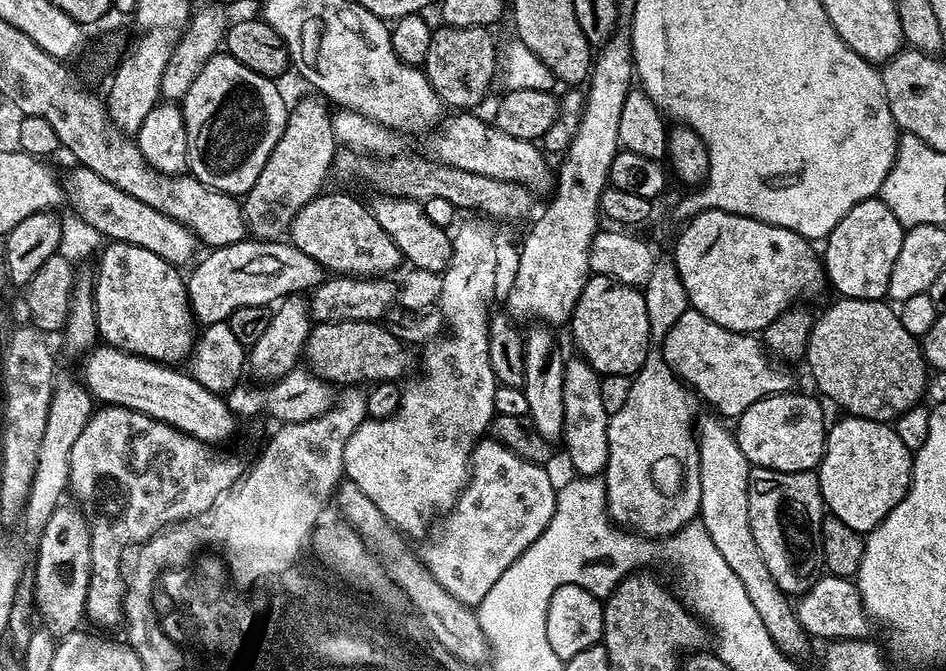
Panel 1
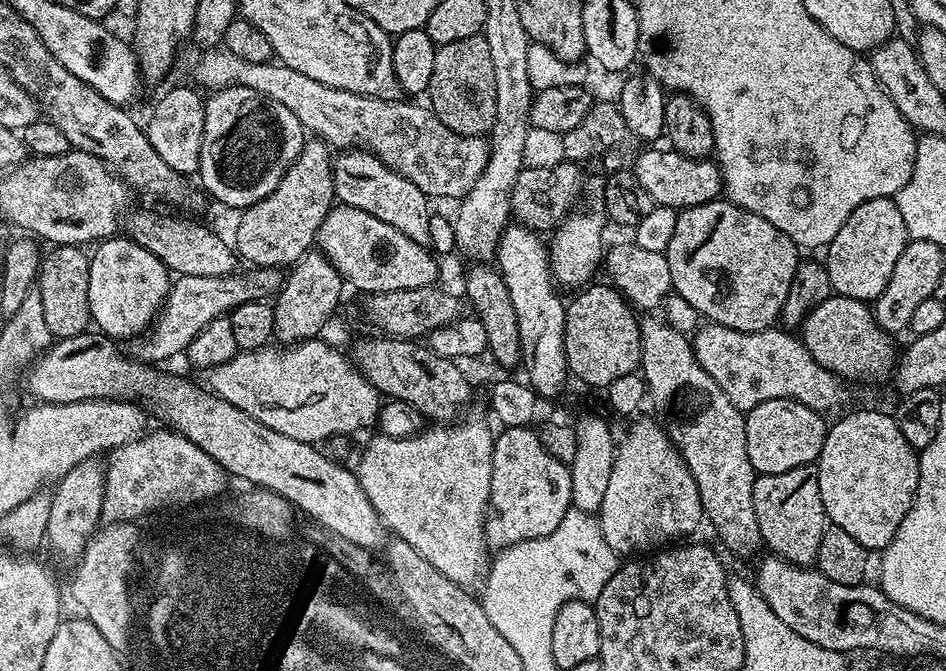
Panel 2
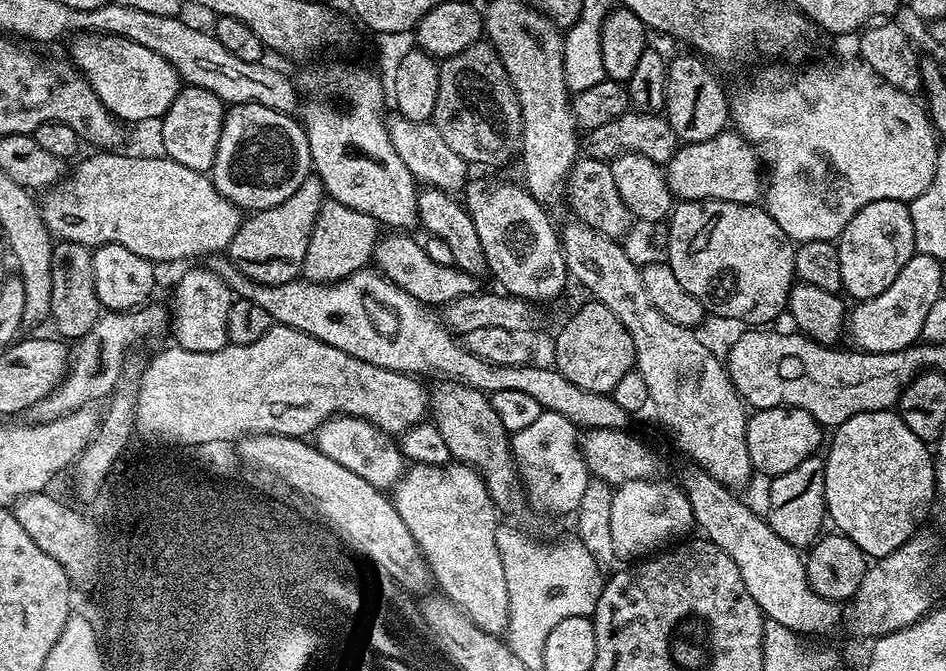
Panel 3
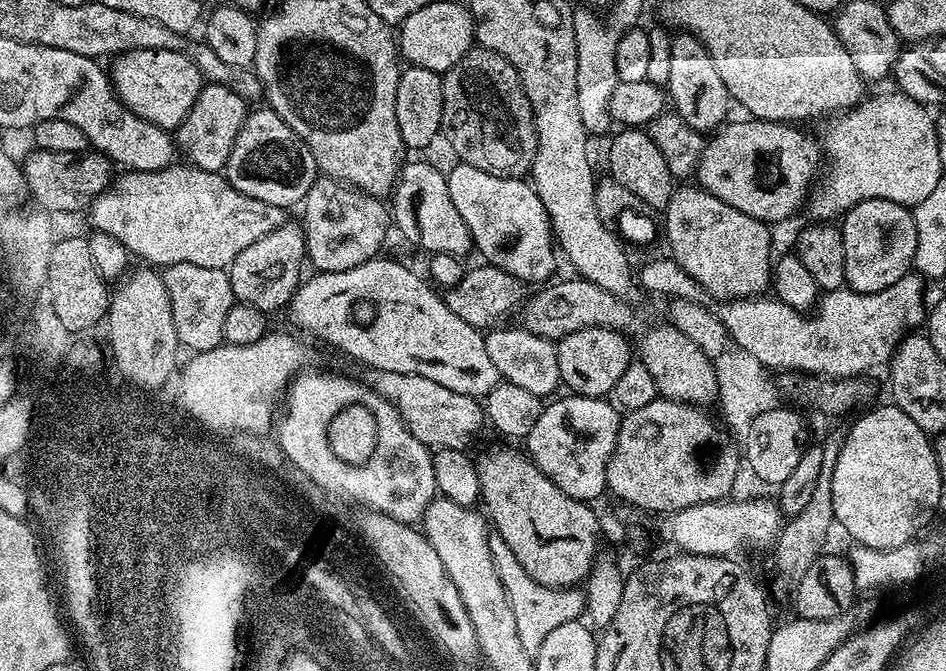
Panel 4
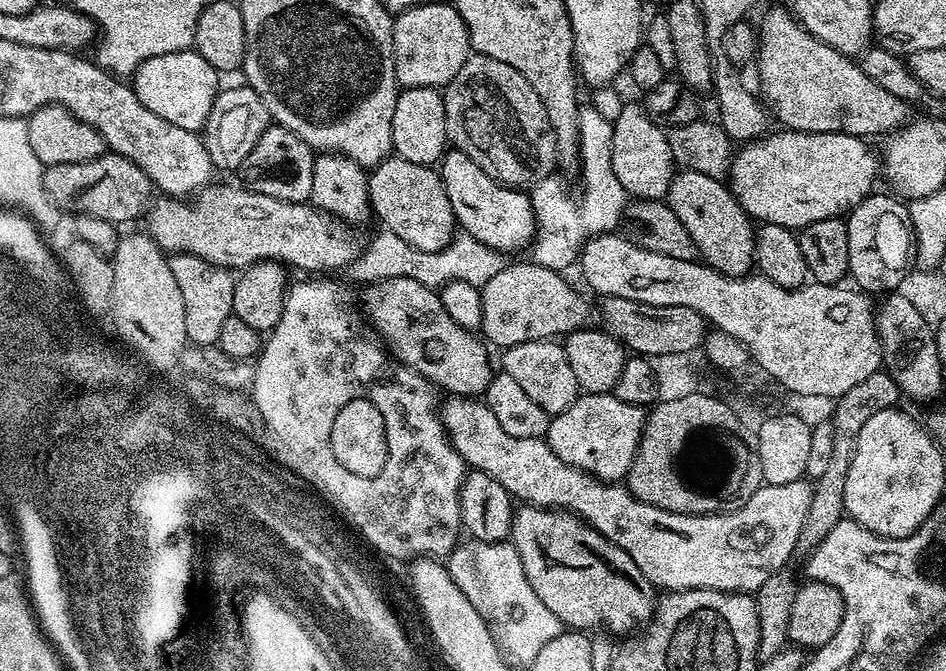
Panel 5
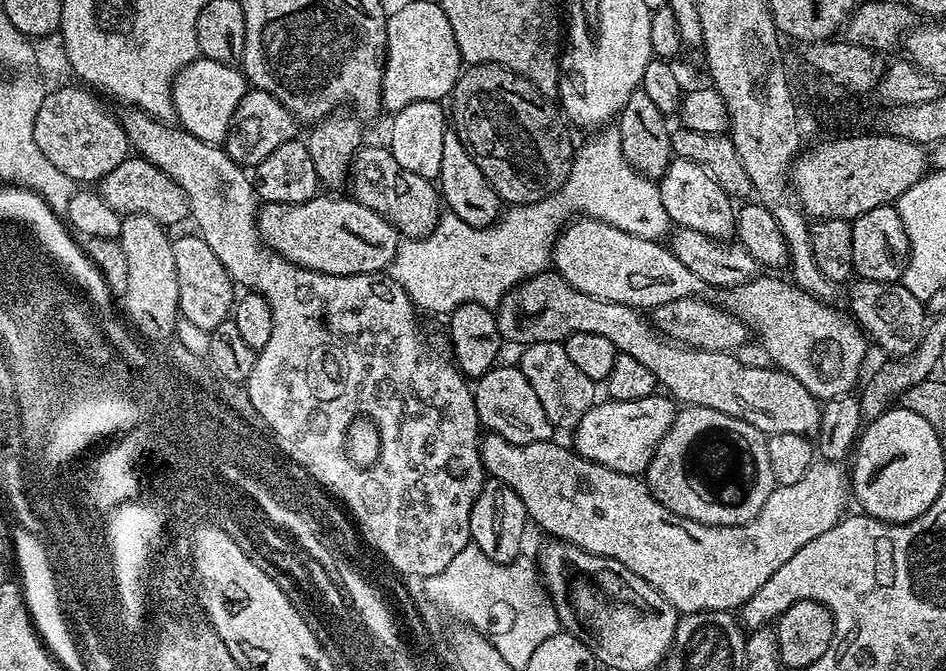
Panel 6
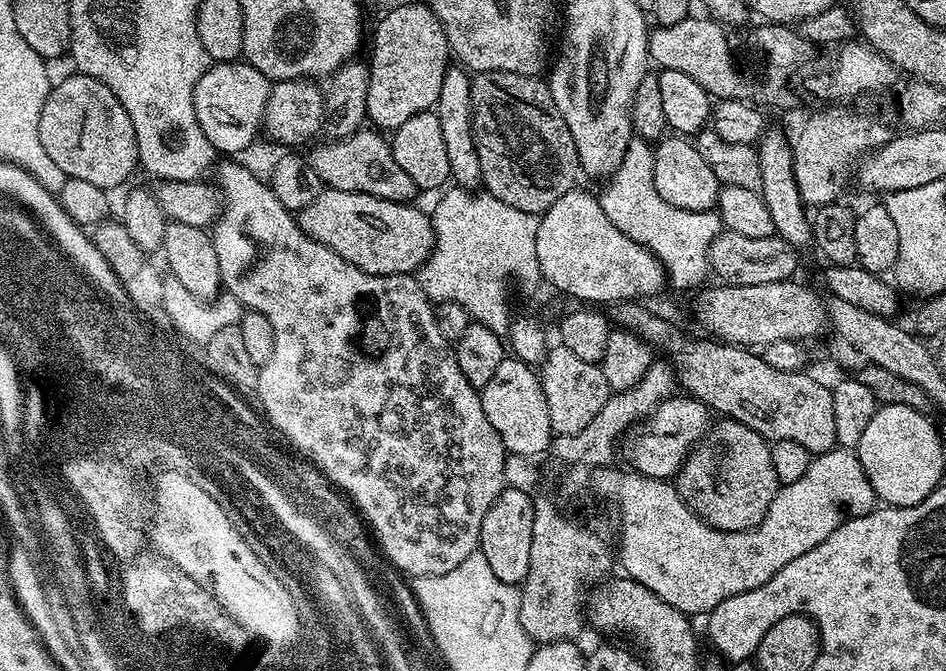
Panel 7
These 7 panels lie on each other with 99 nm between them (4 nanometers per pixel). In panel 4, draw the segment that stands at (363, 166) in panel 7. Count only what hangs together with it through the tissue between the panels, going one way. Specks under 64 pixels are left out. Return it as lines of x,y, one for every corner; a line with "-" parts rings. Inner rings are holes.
410,160
401,167
390,193
390,220
395,231
397,228
410,243
425,248
425,253
467,257
467,252
474,248
472,235
454,207
454,198
450,198
447,175
424,160

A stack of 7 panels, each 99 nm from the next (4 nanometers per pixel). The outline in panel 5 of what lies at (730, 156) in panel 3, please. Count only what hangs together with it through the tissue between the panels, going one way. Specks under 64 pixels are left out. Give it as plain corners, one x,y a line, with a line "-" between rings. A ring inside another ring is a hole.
769,131
767,134
743,145
735,153
728,168
726,183
732,195
753,221
777,224
793,230
810,226
810,222
822,222
822,218
843,217
857,208
864,199
873,195
876,176
881,175
882,164
868,149
867,139
841,132
793,132

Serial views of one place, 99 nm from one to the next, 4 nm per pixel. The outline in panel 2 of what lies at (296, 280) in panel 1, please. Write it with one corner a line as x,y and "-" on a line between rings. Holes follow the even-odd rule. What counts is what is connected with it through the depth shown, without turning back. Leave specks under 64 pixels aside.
278,268
247,269
249,272
237,270
230,276
218,278
198,278
197,276
176,276
171,281
168,296
163,306
156,313
156,319
143,334
131,341
131,355
135,359
153,366
159,360
168,360
171,356
187,353
190,342
198,338
202,326
206,326
219,316
227,316
233,308
242,306
242,302
251,300
268,300
280,291
282,272

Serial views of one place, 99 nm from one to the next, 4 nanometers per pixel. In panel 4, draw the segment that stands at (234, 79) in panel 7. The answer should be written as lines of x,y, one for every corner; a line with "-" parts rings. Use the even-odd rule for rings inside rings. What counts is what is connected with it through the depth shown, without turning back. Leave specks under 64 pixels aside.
130,50
111,61
110,79
117,96
131,112
138,114
138,118
146,118
146,122
154,122
160,128
175,130
178,125
190,114
190,106
198,98
201,88
206,81
201,76
198,66
192,61
191,55
185,51
174,50

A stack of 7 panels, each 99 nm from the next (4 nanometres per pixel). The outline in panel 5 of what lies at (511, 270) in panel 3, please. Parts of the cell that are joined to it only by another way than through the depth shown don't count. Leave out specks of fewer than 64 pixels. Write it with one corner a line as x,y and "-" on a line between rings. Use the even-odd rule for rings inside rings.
445,151
438,171
442,186
446,186
446,198
450,198
456,223
463,231
501,254
527,249
531,245
536,234
536,215
527,191
499,184
464,152

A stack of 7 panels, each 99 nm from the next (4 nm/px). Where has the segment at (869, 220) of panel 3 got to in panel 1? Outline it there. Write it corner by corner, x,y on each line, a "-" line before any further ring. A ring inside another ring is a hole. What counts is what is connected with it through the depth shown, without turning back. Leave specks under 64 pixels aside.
879,198
863,200
830,230
823,241
822,263
827,283
843,299
884,300
890,286
890,270
894,270
894,262
898,258
898,250
902,250
902,238
906,229
894,218
890,206
886,206

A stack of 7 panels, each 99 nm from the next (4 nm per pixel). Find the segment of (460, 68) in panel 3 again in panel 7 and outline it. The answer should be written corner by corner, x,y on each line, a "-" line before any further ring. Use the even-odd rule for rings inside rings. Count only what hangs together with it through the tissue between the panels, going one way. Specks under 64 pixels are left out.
478,72
472,76
470,102
472,137
482,166
482,184
494,198
506,202
506,206
514,206
514,210
542,214
554,206
562,194
577,187
579,180
576,179
581,179
582,173
574,134
570,134
570,126
566,126
566,118
562,118
552,91
543,79
513,72

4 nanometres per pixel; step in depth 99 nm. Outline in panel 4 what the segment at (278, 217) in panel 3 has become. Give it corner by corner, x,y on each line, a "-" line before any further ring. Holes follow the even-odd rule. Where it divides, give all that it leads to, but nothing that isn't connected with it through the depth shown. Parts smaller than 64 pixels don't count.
285,222
278,230
258,238
258,242
253,242
250,246
246,246
246,250
242,250
242,254
238,254
238,258
234,258
234,262
228,265
226,271
230,278
230,290
239,303
258,306
258,310
275,314
279,308
280,311
287,309
289,302
292,301
292,295
296,293
296,287
302,283
300,267
305,267
305,264
303,227
299,223

